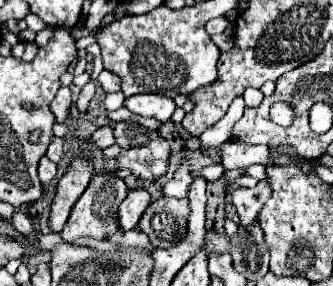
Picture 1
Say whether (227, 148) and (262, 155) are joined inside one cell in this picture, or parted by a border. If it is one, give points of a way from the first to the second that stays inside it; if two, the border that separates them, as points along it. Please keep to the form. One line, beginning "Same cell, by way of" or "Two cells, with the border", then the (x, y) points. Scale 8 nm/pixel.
Same cell, by way of (247, 158)

